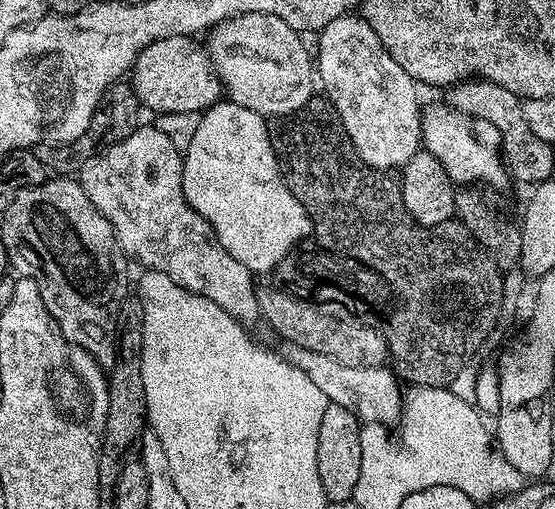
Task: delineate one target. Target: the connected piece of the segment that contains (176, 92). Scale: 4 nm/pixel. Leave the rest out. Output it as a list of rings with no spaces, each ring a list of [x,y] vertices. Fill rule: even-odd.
[[[173,35],[169,39],[157,39],[149,43],[137,55],[135,64],[129,70],[129,84],[135,91],[135,98],[139,101],[144,110],[152,109],[152,114],[176,113],[185,111],[186,113],[202,114],[204,109],[210,109],[221,97],[221,86],[215,70],[211,67],[211,59],[207,56],[207,50],[202,44],[199,45],[194,36],[182,37]]]

